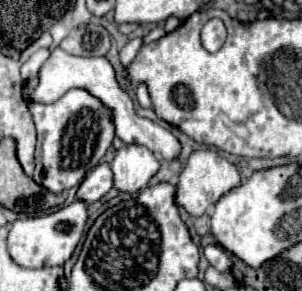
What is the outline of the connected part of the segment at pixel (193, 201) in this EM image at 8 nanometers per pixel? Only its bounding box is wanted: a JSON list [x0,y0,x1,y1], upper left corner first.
[176,151,242,217]

